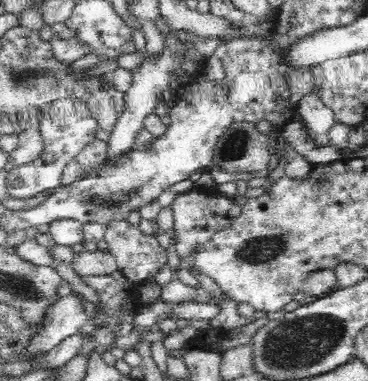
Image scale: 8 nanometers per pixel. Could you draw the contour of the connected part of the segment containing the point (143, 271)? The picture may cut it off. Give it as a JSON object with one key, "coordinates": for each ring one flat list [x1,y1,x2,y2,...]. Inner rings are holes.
{"coordinates":[[128,219,108,222,105,226,104,240,108,243,108,252,115,258,117,269,134,282,152,280,156,271,167,261,166,248,163,248,153,234,143,234,138,225,130,224]]}

